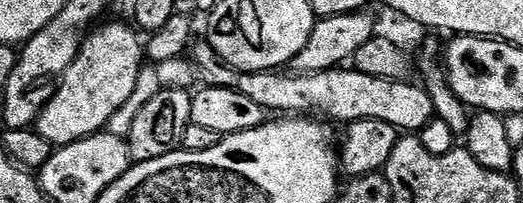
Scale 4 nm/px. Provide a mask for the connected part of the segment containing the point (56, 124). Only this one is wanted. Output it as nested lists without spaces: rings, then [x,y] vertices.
[[[117,22],[102,26],[92,29],[84,37],[83,45],[79,48],[79,55],[75,57],[73,64],[69,64],[69,68],[59,79],[59,87],[55,89],[49,104],[45,104],[45,108],[39,113],[38,132],[41,136],[45,136],[45,140],[51,142],[52,147],[68,146],[74,142],[80,142],[82,138],[88,138],[91,134],[100,133],[108,125],[113,114],[133,95],[139,70],[145,65],[144,43],[141,38],[139,42],[140,35],[130,25],[122,26]]]

